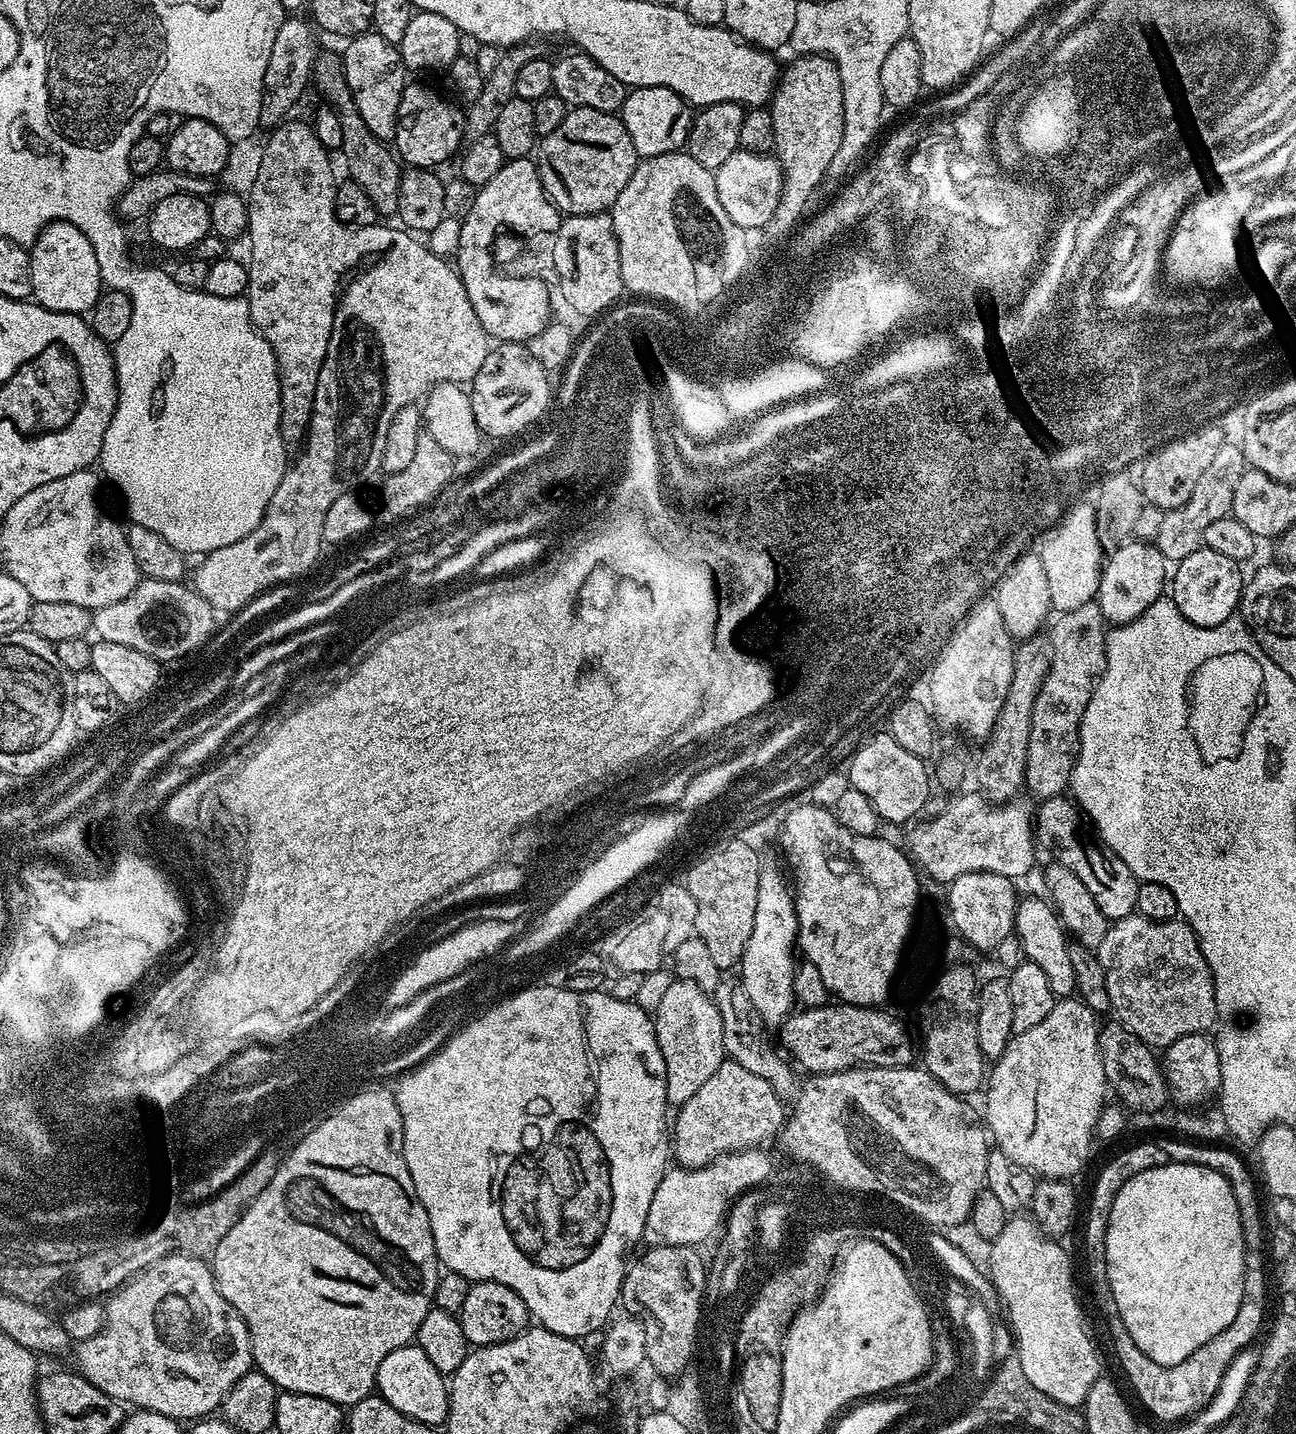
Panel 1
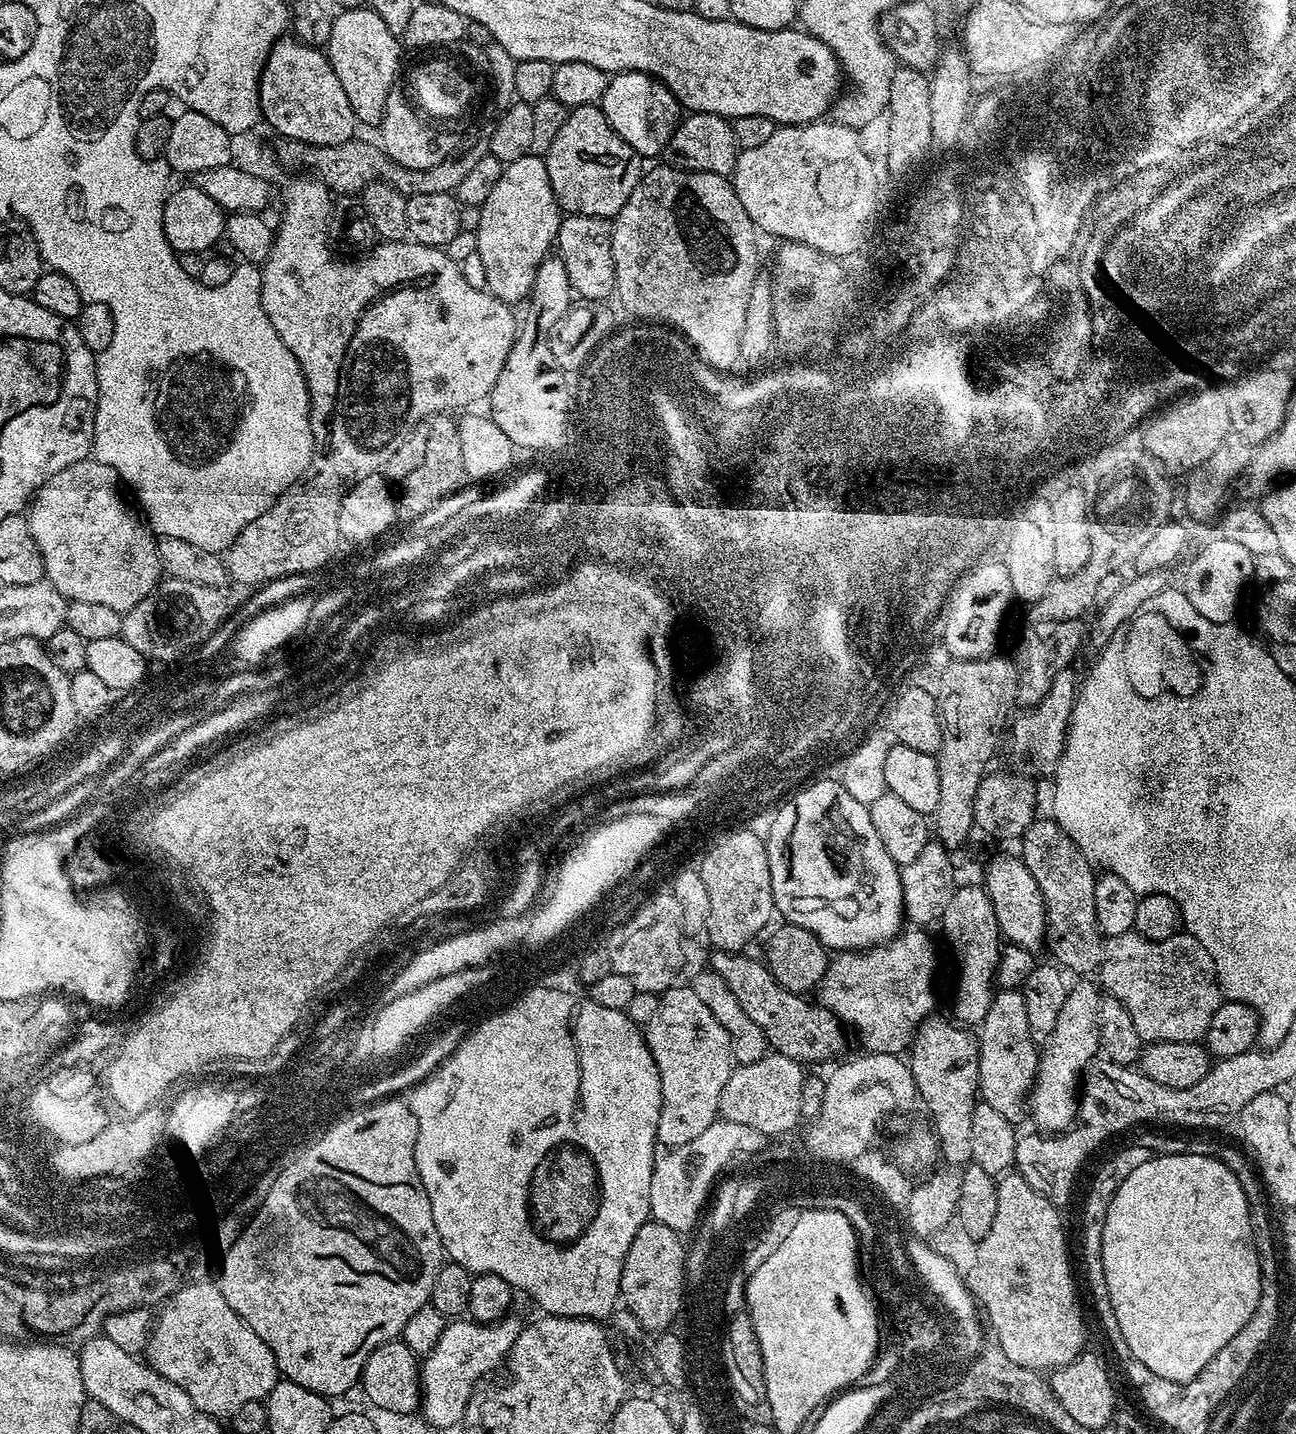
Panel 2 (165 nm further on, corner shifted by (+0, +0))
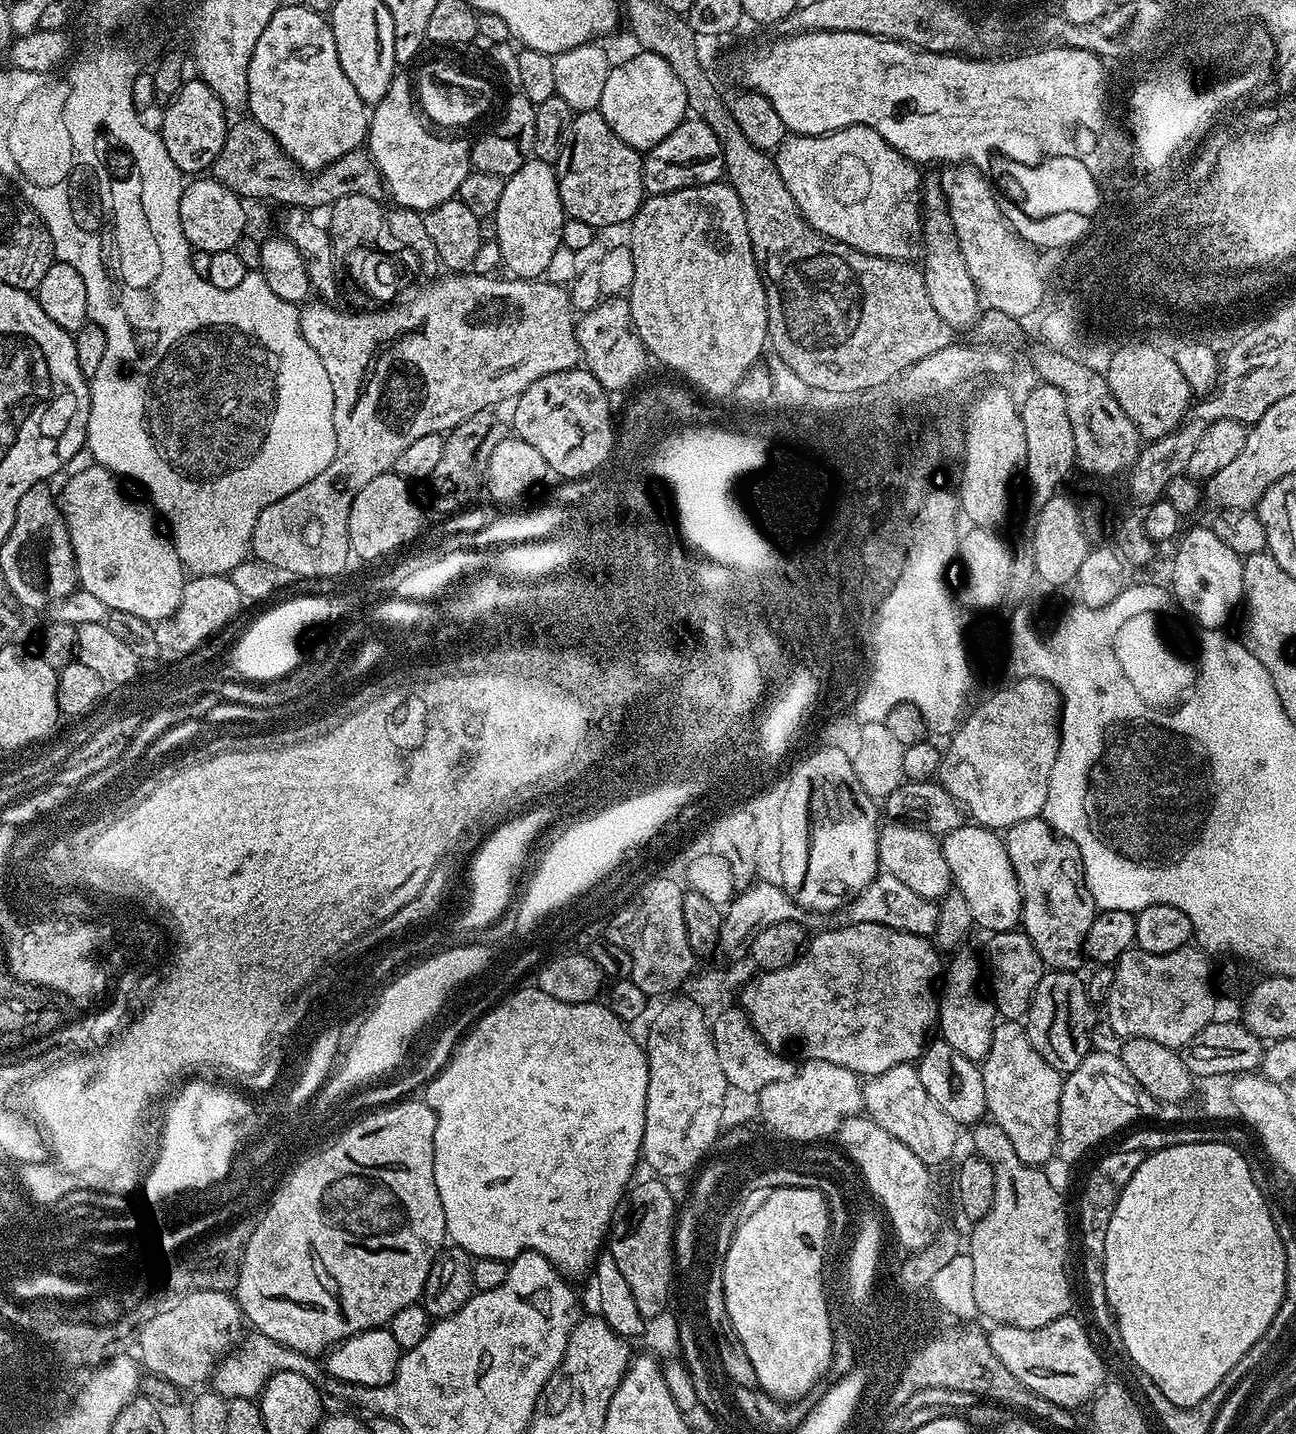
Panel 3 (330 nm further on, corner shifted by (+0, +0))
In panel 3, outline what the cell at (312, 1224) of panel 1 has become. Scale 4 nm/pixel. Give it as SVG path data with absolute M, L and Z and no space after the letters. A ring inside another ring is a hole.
M415 1098L410 1104L396 1108L391 1112L380 1113L370 1120L365 1120L358 1128L343 1136L336 1149L316 1159L309 1160L296 1172L292 1179L284 1185L284 1191L272 1211L265 1216L264 1224L260 1226L256 1236L251 1236L246 1242L246 1254L242 1258L242 1266L238 1274L238 1282L234 1299L240 1305L245 1321L252 1324L259 1335L270 1338L290 1350L298 1350L303 1356L313 1358L327 1353L329 1348L342 1343L359 1332L371 1328L385 1327L402 1310L402 1306L417 1303L423 1297L426 1278L430 1274L430 1266L434 1266L437 1254L446 1244L446 1214L442 1210L442 1198L438 1198L438 1186L434 1182L434 1130L436 1115L434 1110L423 1099Z

